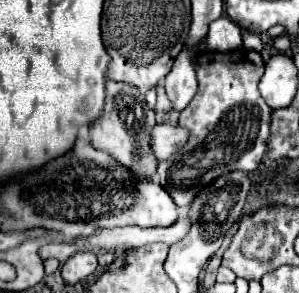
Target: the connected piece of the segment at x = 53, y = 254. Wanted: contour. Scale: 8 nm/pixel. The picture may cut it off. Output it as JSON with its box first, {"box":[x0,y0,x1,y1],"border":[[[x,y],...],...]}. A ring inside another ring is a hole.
{"box":[39,244,72,263],"border":[[[48,244],[39,250],[39,255],[43,260],[56,258],[60,263],[64,263],[72,255],[72,246]]]}

